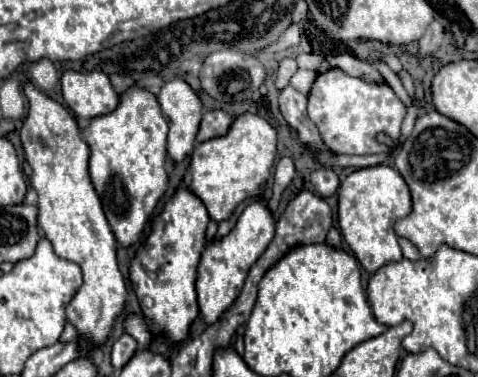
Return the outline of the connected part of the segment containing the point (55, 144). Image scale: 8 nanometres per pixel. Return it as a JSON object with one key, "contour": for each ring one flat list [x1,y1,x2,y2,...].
{"contour":[[25,83,23,89,29,99,29,113,27,113,23,127,21,127,21,143,23,143,25,159,33,169,31,185,35,187,37,197,39,197,37,199,37,207,39,207,37,223,43,229,43,235,53,243,53,249,59,257,81,265,83,285,67,307,67,319,77,327,79,335,89,337,91,341,95,341,101,347,105,343,113,323,115,323,115,317,123,311,127,291,125,291,125,281,123,281,123,275,119,273,117,259,115,259,117,241,115,241,115,235,105,219,105,213,101,209,101,201,99,201,97,191,93,189,93,183,89,177,89,143,81,137,75,117,61,103,47,97,33,83]]}

